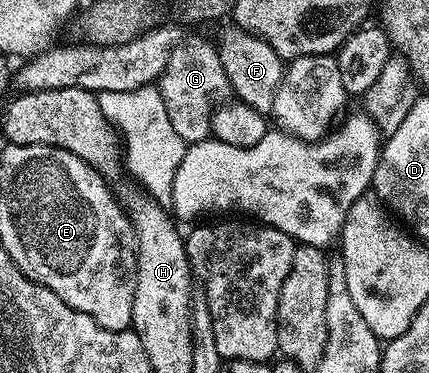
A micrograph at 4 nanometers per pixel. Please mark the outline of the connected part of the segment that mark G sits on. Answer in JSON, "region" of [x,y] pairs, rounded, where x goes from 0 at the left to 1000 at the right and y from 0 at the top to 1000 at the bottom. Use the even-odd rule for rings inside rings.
{"region":[[[429,102],[403,115],[389,182],[380,182],[371,212],[371,239],[401,340],[434,386],[448,386],[490,367],[499,298],[536,260],[538,244],[503,121],[478,102]]]}

